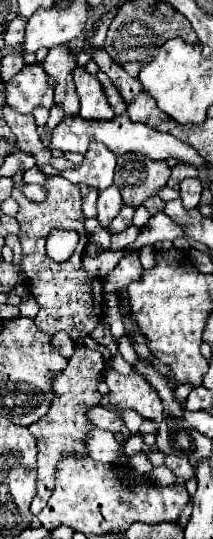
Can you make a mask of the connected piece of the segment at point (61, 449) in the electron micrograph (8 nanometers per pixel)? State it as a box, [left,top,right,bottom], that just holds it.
[27,344,105,514]

